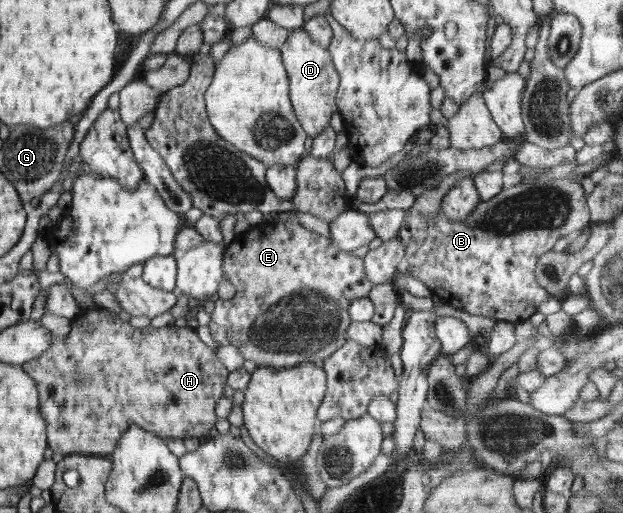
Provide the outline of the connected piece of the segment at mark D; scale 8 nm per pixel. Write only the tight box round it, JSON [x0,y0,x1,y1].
[279,28,339,137]

